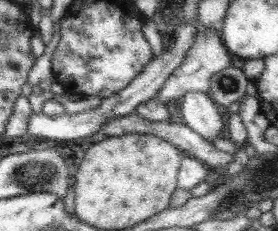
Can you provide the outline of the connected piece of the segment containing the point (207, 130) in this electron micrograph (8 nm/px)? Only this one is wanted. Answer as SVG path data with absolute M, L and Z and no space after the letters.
M194 91L181 98L178 119L202 138L212 142L222 136L226 127L226 115L222 108L204 92Z

